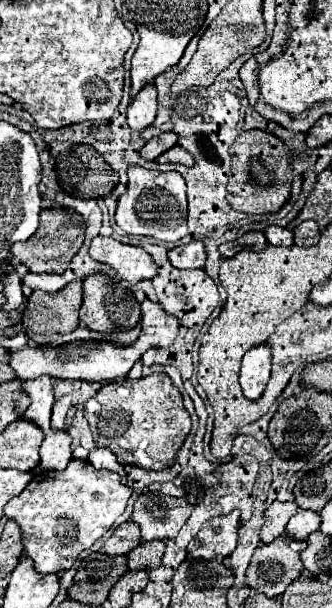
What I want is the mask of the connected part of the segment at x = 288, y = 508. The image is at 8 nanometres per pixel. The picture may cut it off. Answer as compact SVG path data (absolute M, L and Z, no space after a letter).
M273 501L267 511L265 511L265 525L261 527L261 541L269 543L273 539L277 539L279 535L285 533L285 525L289 523L289 519L297 513L297 503L295 501Z

